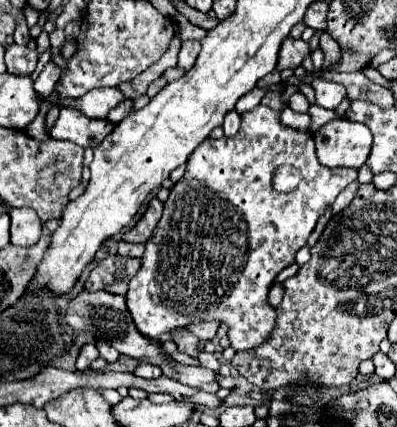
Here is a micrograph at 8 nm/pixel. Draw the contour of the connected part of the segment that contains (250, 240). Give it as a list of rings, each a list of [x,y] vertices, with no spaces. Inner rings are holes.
[[[263,105],[241,115],[241,129],[235,137],[205,139],[189,155],[185,175],[173,185],[163,217],[145,243],[141,269],[129,281],[125,299],[137,329],[147,337],[159,337],[189,323],[219,321],[229,327],[227,337],[235,351],[249,351],[263,345],[277,321],[277,311],[269,303],[269,289],[275,277],[287,265],[295,263],[295,253],[307,245],[319,217],[357,175],[359,171],[349,167],[325,169],[317,159],[311,131],[283,125],[281,111]],[[281,165],[293,165],[301,171],[301,185],[291,193],[277,193],[273,189],[273,173]]]

